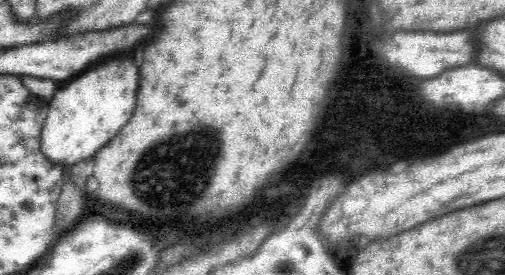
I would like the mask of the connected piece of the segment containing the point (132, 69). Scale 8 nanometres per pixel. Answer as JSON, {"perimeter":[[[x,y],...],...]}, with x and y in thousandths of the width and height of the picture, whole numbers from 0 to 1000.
{"perimeter":[[[222,207],[174,251],[127,324],[109,324],[95,360],[93,422],[79,487],[79,549],[95,589],[119,600],[127,622],[143,604],[174,585],[198,542],[210,535],[234,491],[234,476],[253,447],[269,375],[273,240],[253,207]]]}

